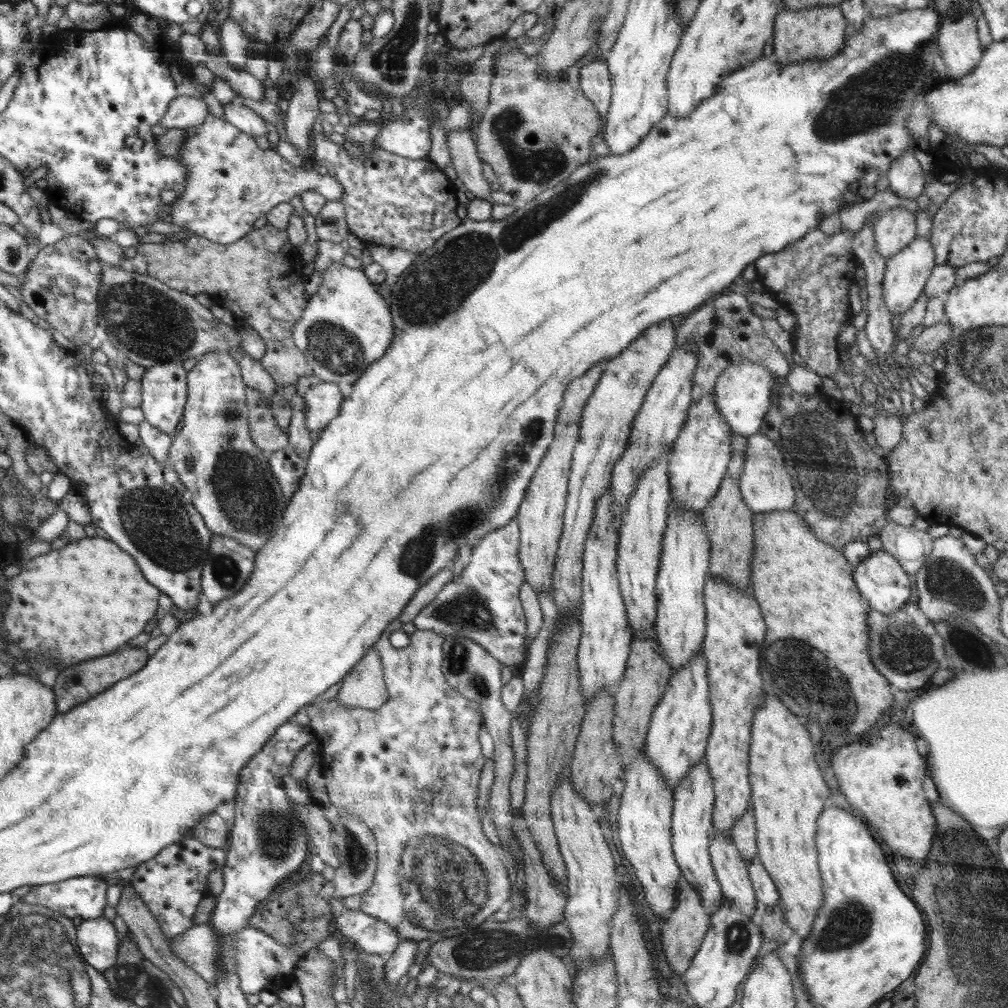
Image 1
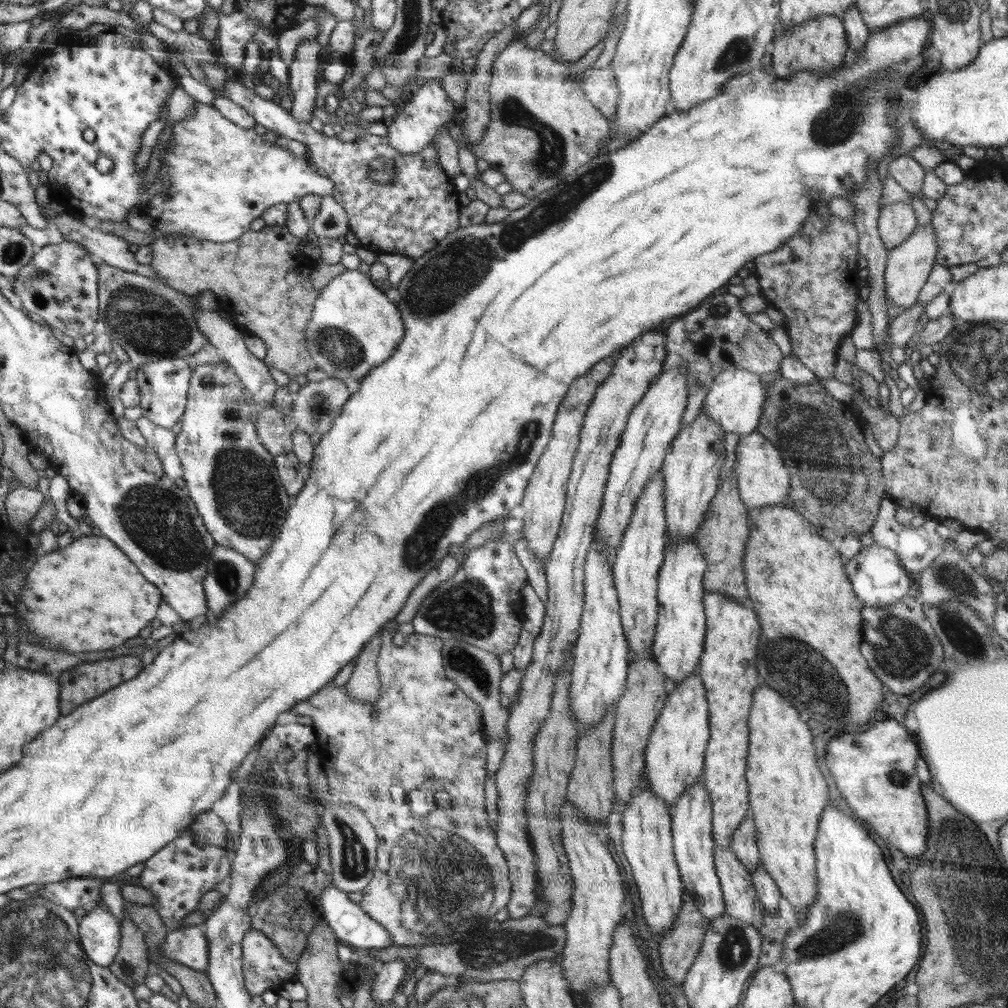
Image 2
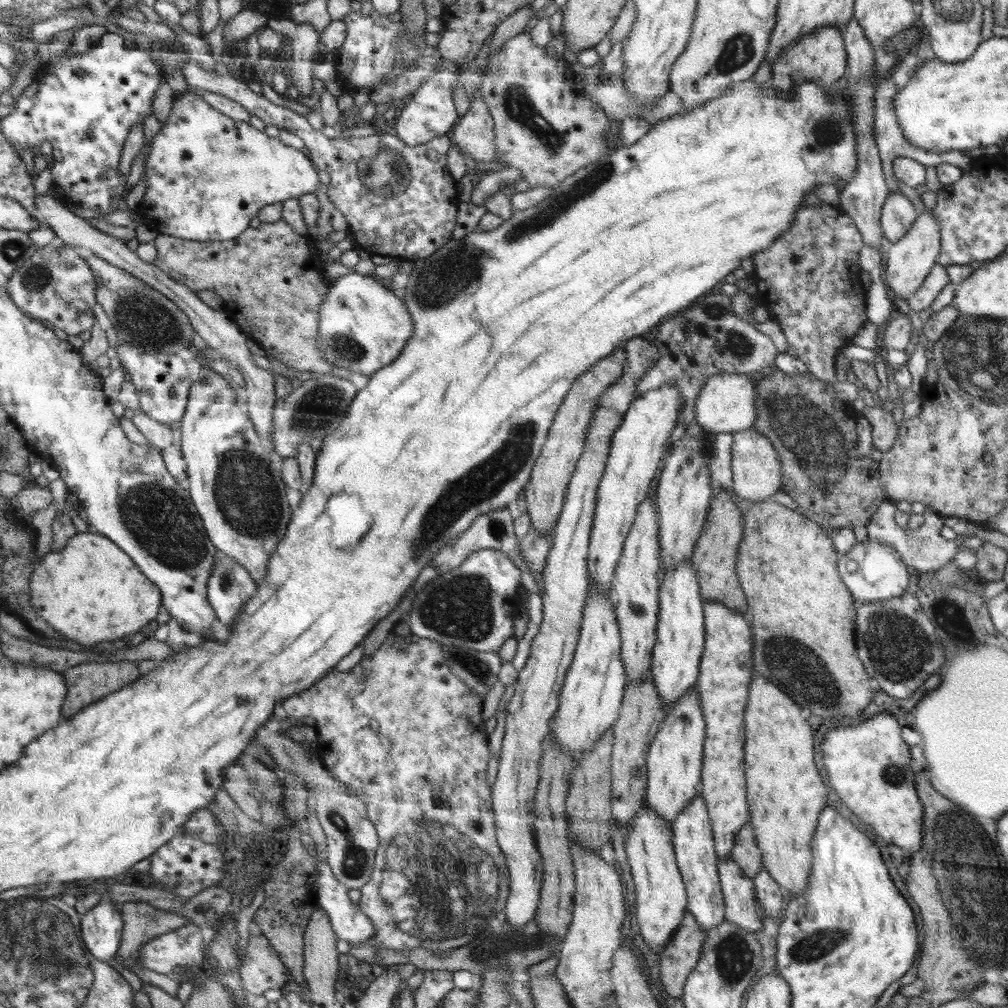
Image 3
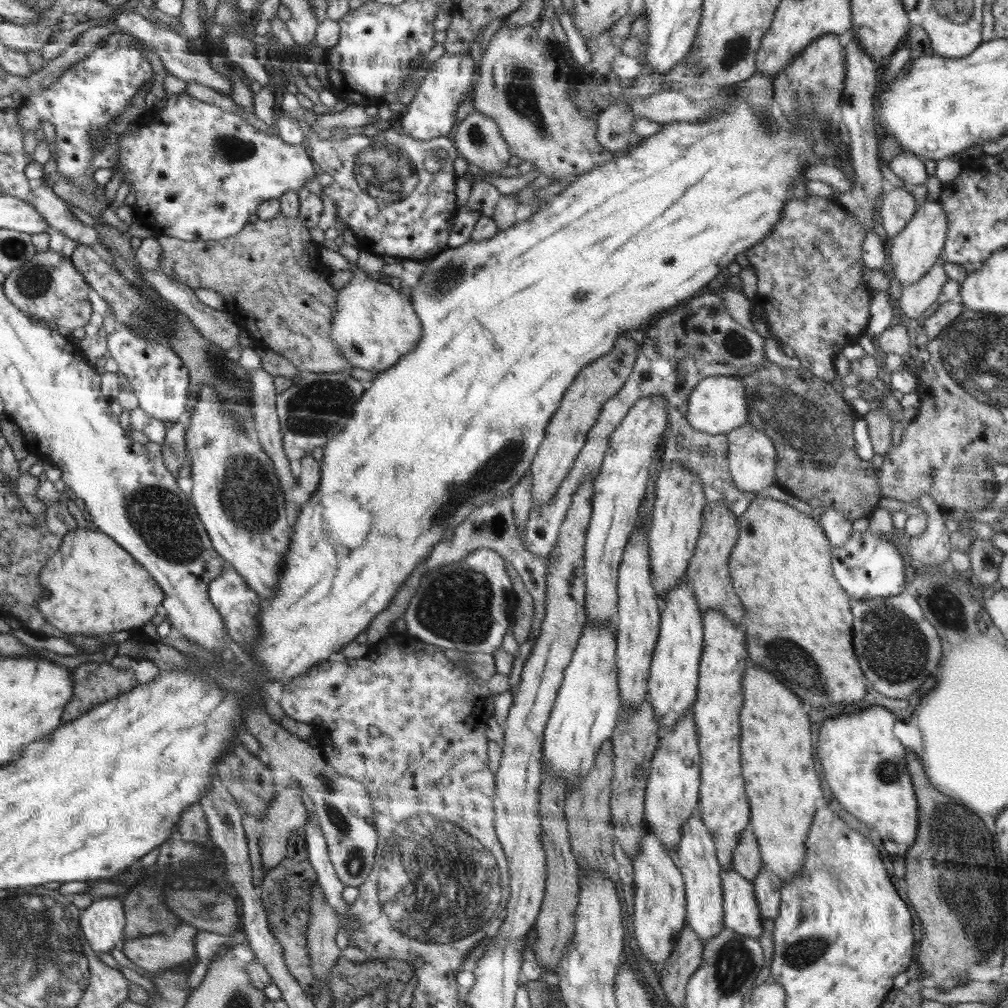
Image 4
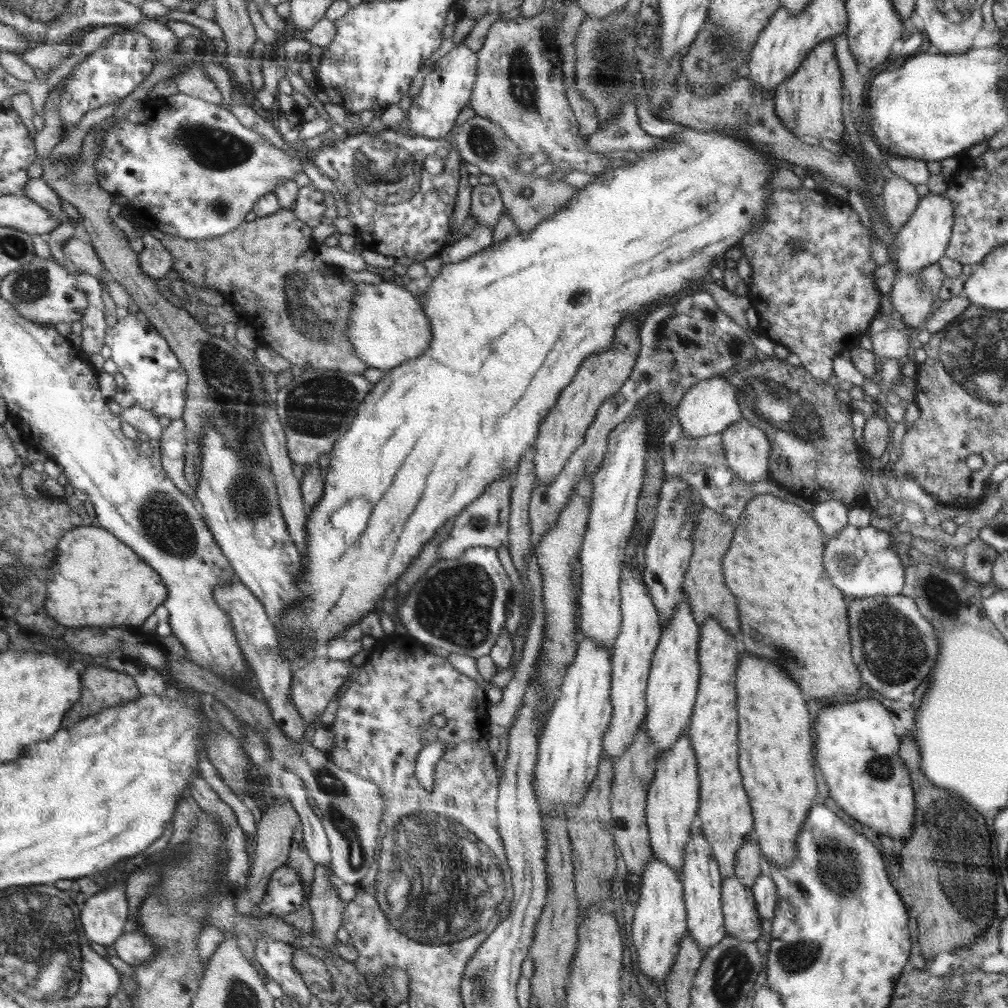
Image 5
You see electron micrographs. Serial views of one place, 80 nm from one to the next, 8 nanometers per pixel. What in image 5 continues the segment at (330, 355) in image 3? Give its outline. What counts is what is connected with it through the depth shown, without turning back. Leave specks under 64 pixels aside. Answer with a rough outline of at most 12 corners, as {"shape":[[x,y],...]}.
{"shape":[[357,282],[345,335],[387,372],[428,350],[428,317],[404,287]]}

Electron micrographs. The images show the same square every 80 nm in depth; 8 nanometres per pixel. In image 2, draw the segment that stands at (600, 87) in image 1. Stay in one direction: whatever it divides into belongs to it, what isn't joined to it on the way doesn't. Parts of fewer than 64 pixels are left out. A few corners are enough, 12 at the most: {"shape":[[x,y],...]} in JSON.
{"shape":[[615,72],[582,74],[583,94],[609,121],[618,105]]}

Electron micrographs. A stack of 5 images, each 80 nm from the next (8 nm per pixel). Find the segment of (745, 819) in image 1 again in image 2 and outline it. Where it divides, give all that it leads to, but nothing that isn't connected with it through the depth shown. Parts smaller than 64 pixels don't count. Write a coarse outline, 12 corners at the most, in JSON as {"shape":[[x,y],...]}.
{"shape":[[746,816],[734,831],[730,845],[749,870],[761,864],[756,827]]}

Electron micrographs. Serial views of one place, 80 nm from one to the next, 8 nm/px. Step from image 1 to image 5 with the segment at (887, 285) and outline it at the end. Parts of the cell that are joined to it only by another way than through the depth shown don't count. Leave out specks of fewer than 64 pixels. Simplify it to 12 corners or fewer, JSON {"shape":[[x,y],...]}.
{"shape":[[944,195],[919,199],[895,234],[898,272],[937,263],[948,248],[954,209]]}

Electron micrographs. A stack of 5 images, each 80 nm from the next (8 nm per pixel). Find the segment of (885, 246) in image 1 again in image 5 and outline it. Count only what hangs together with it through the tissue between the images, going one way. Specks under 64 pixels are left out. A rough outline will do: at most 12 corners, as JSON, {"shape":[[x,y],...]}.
{"shape":[[891,172],[881,195],[886,224],[896,234],[920,198],[915,184]]}

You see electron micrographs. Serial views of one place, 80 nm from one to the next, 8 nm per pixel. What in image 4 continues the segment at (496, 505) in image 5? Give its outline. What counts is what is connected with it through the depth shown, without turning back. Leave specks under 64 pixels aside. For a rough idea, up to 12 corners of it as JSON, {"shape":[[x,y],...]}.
{"shape":[[510,496],[474,508],[449,542],[432,548],[424,575],[477,548],[498,551],[535,605],[529,636],[545,617],[547,559],[517,536]]}

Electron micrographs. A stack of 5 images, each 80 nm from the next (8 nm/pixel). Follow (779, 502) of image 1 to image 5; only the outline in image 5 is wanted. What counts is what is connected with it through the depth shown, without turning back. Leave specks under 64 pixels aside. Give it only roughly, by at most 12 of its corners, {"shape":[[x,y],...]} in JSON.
{"shape":[[744,417],[717,437],[746,483],[771,480],[768,437]]}

